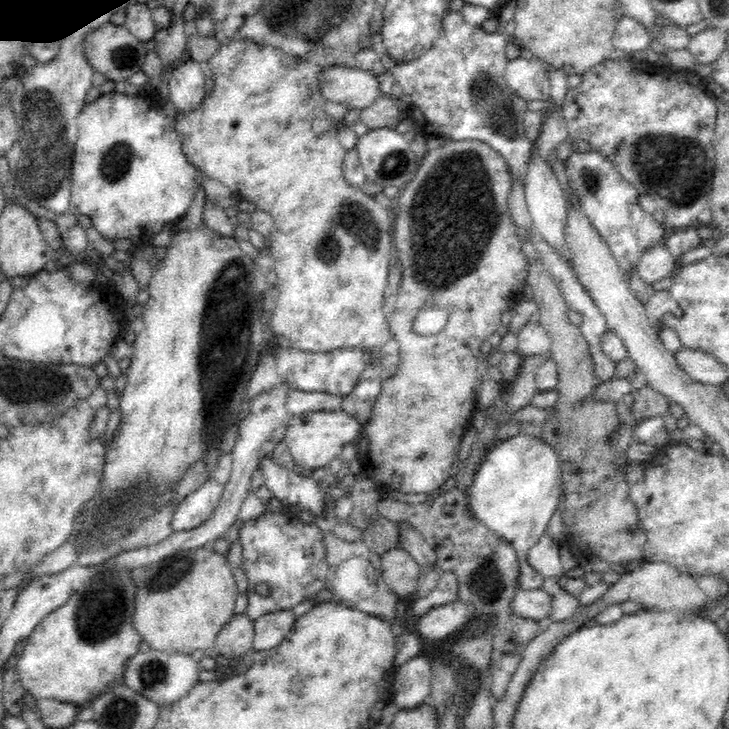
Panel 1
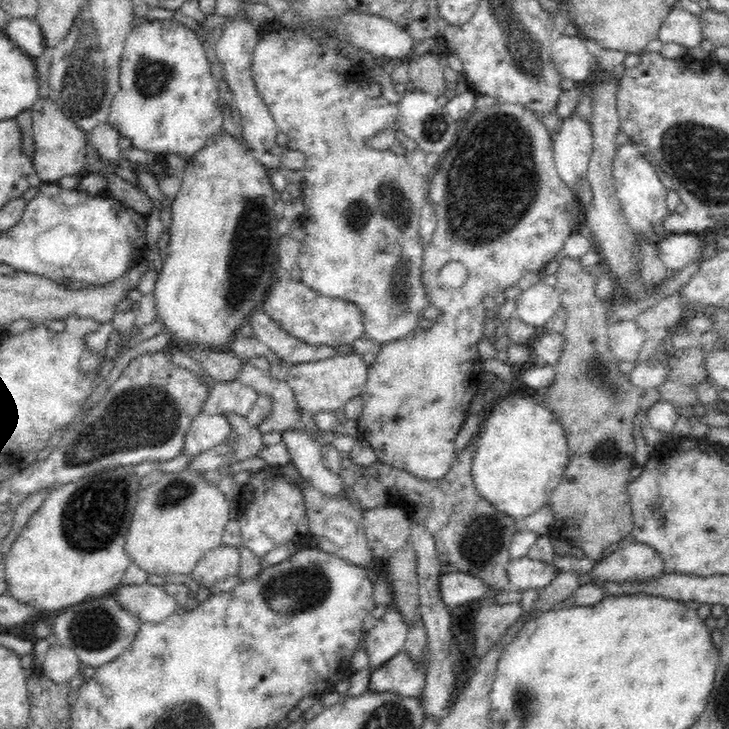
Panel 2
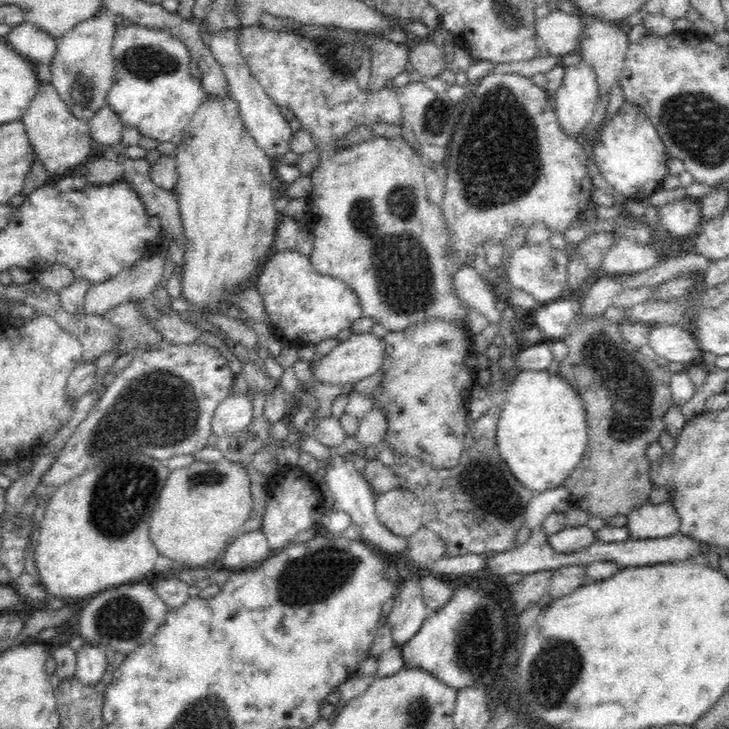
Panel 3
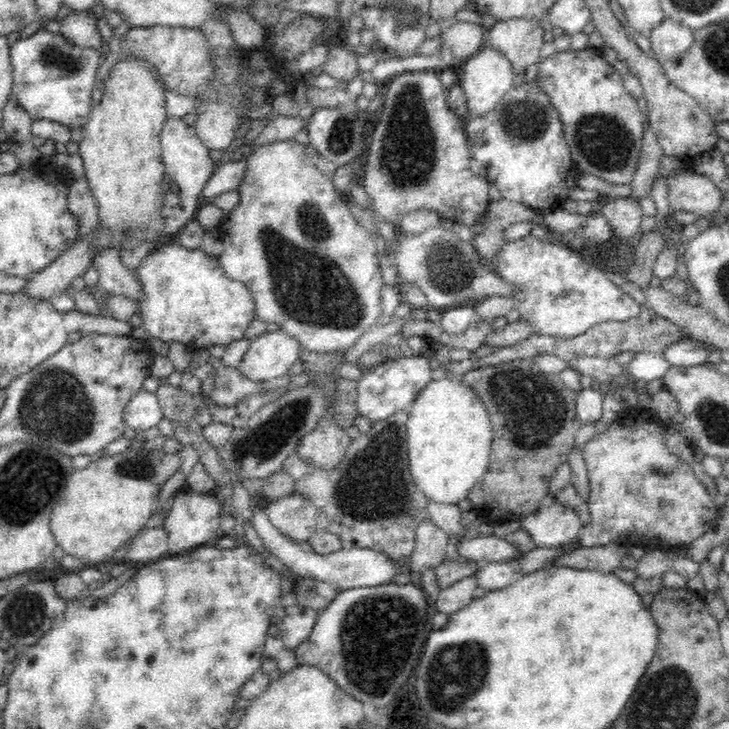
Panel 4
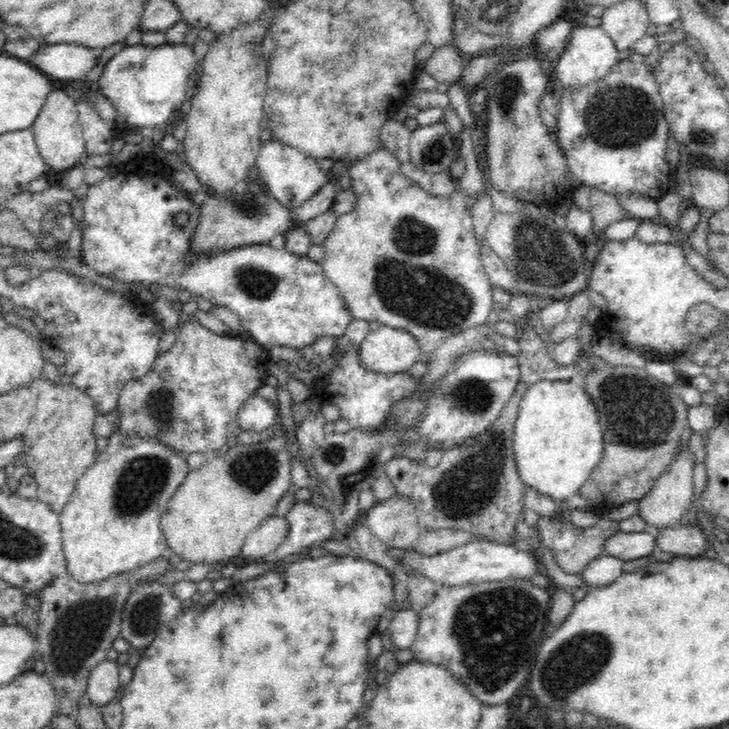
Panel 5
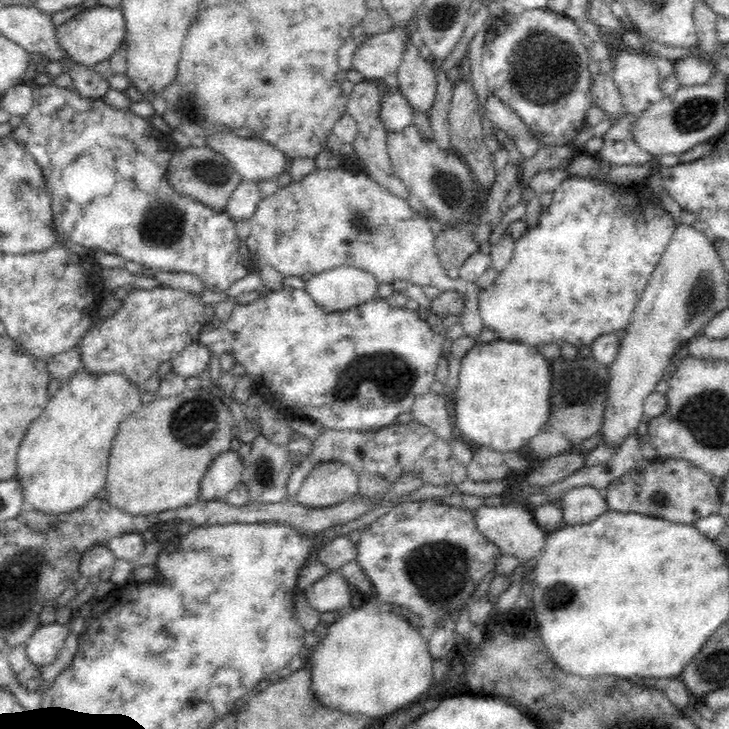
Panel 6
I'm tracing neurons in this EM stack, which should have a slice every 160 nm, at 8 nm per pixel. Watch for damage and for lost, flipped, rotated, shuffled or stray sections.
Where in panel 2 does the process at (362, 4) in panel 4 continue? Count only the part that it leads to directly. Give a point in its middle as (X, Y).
(506, 49)

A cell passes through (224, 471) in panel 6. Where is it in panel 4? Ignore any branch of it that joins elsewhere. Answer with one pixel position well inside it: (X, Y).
(149, 547)

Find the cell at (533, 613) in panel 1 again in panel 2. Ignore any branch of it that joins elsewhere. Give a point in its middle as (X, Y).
(523, 574)

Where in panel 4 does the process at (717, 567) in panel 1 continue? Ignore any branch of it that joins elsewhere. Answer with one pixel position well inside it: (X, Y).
(640, 493)

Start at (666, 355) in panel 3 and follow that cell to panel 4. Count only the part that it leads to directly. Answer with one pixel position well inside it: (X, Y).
(604, 369)

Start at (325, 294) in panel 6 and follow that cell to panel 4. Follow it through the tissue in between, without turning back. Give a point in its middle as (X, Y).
(269, 357)

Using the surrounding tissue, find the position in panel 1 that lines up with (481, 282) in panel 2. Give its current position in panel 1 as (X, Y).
(463, 310)

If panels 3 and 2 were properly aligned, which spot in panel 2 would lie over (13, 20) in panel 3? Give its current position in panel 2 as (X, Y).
(21, 15)

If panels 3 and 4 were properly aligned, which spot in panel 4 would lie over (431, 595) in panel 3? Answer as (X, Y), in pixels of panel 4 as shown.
(326, 606)

